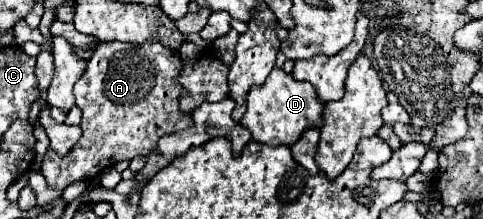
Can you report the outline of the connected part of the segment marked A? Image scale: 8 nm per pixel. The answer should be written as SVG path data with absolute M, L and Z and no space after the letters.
M99 42L87 60L81 80L75 84L75 104L83 112L83 136L65 156L47 148L41 162L47 186L63 190L75 180L91 180L121 160L147 156L161 136L191 128L191 114L179 108L183 90L179 84L181 70L179 54L161 42L145 42L141 46Z

